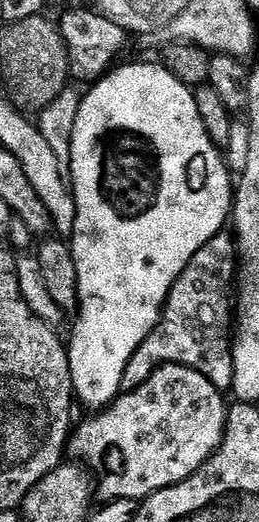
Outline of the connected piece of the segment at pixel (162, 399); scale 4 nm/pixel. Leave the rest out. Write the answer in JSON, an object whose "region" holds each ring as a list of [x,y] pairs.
{"region":[[[163,364],[160,368],[156,368],[149,375],[147,382],[143,382],[137,388],[130,388],[122,391],[121,395],[111,404],[105,405],[104,408],[89,414],[89,417],[82,422],[81,425],[72,429],[67,452],[74,461],[80,462],[95,477],[95,496],[98,501],[108,502],[110,500],[136,500],[138,502],[145,500],[151,494],[155,494],[159,490],[163,490],[167,486],[175,486],[179,482],[183,482],[187,478],[191,478],[191,474],[195,474],[200,468],[213,457],[213,451],[221,445],[221,439],[225,436],[225,417],[227,415],[227,403],[223,397],[222,389],[217,388],[203,374],[199,374],[195,370],[191,370],[182,364]]]}

